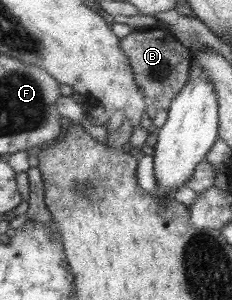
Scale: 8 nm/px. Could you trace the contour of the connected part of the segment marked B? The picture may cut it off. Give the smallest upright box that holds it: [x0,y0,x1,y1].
[120,27,192,131]

